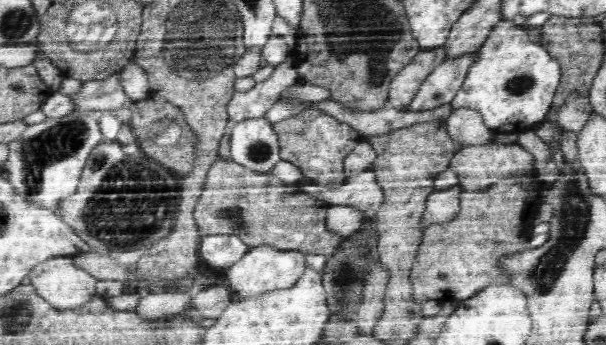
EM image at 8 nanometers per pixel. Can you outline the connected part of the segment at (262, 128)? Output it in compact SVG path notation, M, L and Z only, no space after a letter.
M251 116L234 123L229 138L230 159L255 173L271 172L282 160L278 134L263 116Z

